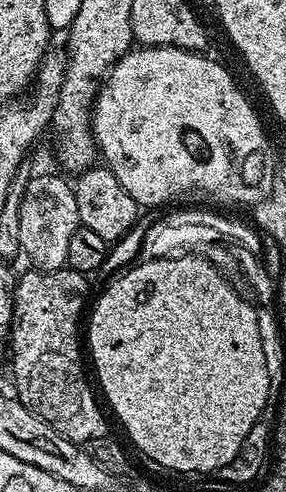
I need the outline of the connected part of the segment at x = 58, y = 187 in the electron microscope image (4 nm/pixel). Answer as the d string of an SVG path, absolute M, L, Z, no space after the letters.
M43 173L40 177L32 176L27 182L19 208L22 256L27 256L31 260L30 268L39 269L42 273L57 271L66 266L69 239L73 236L73 231L81 227L77 215L75 190L72 182L66 176L63 177L58 177L55 173Z

